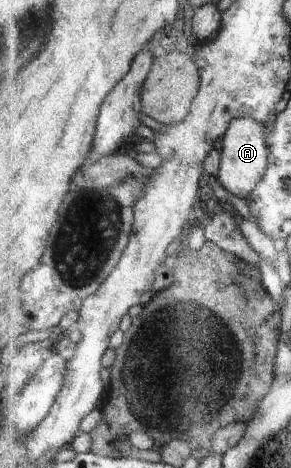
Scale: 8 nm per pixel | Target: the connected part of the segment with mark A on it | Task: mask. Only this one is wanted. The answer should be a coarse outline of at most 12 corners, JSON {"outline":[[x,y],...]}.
{"outline":[[232,121],[218,174],[238,196],[253,194],[271,156],[270,125]]}

